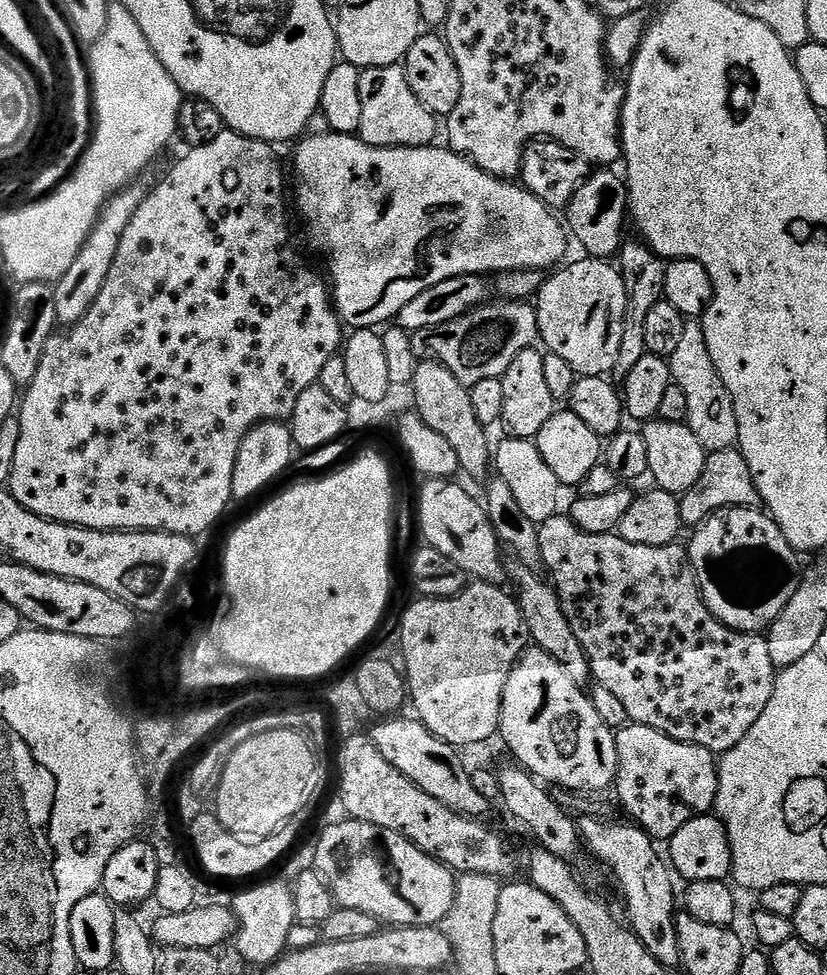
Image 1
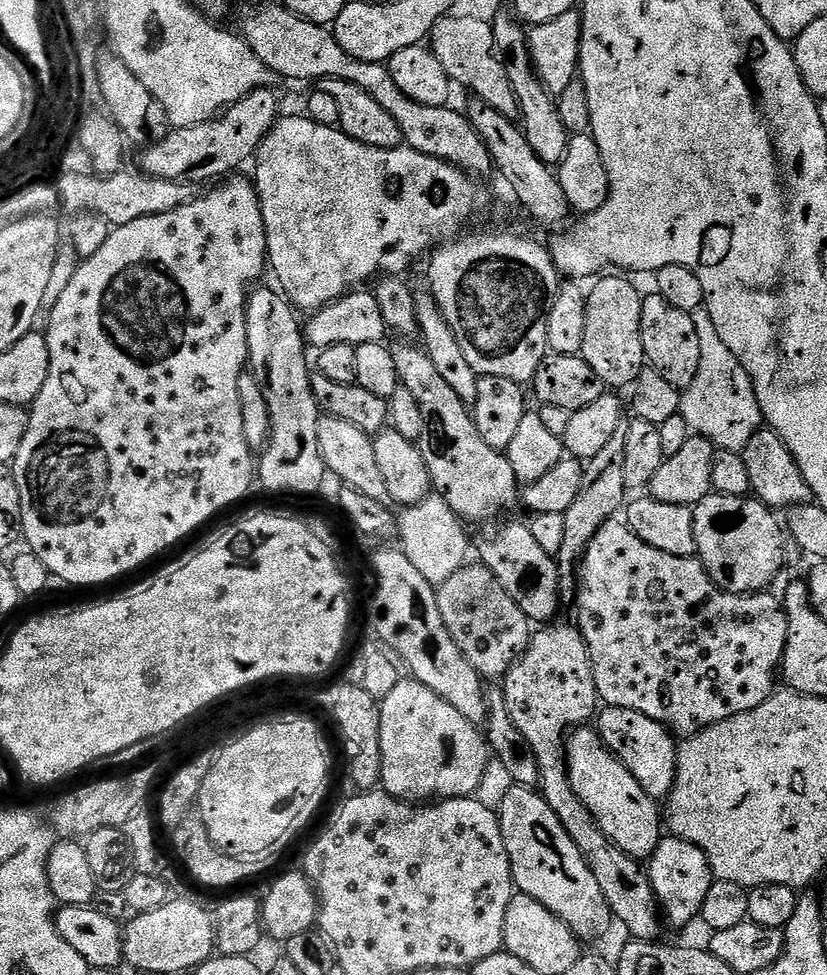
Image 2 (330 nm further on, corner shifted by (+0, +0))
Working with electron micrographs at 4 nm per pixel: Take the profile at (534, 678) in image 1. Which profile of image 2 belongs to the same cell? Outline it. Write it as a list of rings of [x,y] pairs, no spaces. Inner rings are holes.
[[[581,726],[569,735],[566,741],[566,755],[568,758],[568,777],[570,784],[574,786],[574,794],[582,798],[582,806],[590,810],[594,822],[606,834],[606,838],[618,850],[622,850],[627,856],[633,856],[641,862],[647,861],[653,854],[662,839],[662,808],[657,801],[651,800],[638,786],[638,778],[630,774],[616,755],[602,742],[599,731],[592,726]]]

